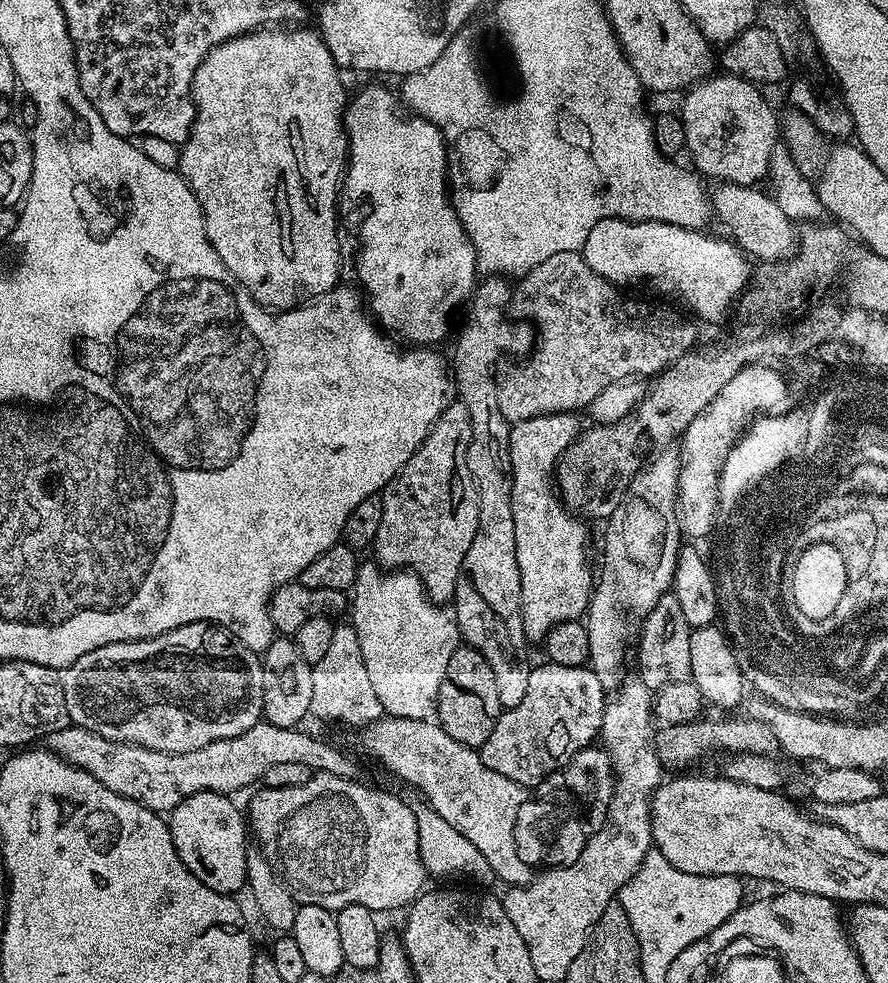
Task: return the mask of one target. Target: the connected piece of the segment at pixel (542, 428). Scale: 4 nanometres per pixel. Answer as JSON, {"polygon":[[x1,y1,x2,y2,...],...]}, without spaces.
{"polygon":[[552,412,548,416,539,416,523,420,511,425,508,430,510,438,510,462,512,463,512,505,514,506,514,542,516,543,516,557,518,558,518,570,520,571,520,613,522,614,522,626,529,642,543,642,552,628,560,623,579,621,588,611,588,601,591,600,594,591,594,575,592,568,588,565,588,532,584,524,579,520,579,515,573,514,565,508,564,501,560,499,557,489,554,487,553,476,556,464,561,454,575,442,582,431,582,424,575,420,576,416,571,412]]}

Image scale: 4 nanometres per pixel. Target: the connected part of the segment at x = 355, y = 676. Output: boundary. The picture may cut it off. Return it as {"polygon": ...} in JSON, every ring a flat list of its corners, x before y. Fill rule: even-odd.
{"polygon":[[344,622,344,625,341,623,336,627,326,654,312,665,312,677,314,686,310,697,310,713,313,717,363,726,385,715,382,702,378,702,371,686,366,662,362,662,362,646,358,646,358,634,351,623]]}

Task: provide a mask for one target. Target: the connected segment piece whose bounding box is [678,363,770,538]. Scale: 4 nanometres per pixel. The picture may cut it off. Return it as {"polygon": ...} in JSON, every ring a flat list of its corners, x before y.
{"polygon":[[767,363,752,364,740,370,738,374,734,374,734,378,730,378,730,382,722,386,714,402,710,402,708,409,696,416,694,422,690,422,688,429,683,432,684,450,678,454,680,462,678,517,679,527,685,537,705,537,708,525,712,522,713,509,716,507,716,492,720,488,720,475,729,456,733,455,736,441,748,431,753,420,762,416,770,416,770,410,762,410,762,394,768,394,768,374,766,374,768,367]]}

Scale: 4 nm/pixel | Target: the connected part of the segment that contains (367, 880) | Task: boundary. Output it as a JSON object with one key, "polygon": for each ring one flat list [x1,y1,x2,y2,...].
{"polygon":[[316,774,302,786,290,786,289,788,261,787,260,792,253,791,251,793,253,796,248,808,246,804,246,820,250,825,251,835,258,845,260,853,266,858,266,862,270,862,270,866,274,866,274,870,282,878,282,882,292,892,297,905,309,904,310,906,322,906,333,910,339,910,346,906,366,906,374,913,383,914,383,912,390,911,391,908,407,909,412,901,425,891,426,871,422,858,419,856,418,822,416,821,415,811,411,807,408,809,398,797,387,796,386,793,379,792,376,788,367,788,366,785,359,784,358,781,359,779,356,778]]}

